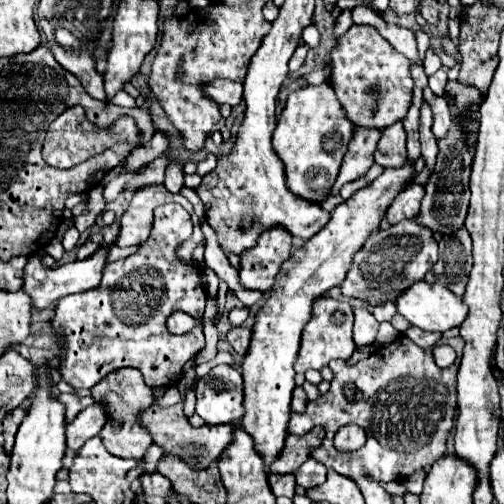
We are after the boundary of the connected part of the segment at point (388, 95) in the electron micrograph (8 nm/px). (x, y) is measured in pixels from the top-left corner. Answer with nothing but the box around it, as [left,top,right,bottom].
[331,25,413,129]

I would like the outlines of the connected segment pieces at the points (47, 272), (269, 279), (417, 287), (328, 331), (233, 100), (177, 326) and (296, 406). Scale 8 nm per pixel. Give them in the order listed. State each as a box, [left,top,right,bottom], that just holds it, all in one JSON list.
[[23,249,107,309],[239,227,291,291],[395,283,467,333],[295,297,357,373],[203,79,243,107],[167,311,203,335],[291,387,307,411]]

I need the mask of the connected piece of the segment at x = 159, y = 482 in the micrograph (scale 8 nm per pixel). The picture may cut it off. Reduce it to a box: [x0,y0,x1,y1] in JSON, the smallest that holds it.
[139,471,171,497]

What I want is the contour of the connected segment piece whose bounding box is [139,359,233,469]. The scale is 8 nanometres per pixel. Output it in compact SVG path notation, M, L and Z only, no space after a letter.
M187 361L185 367L183 367L183 374L181 380L177 381L175 386L179 390L181 395L181 401L177 405L171 407L149 407L147 411L143 411L143 415L139 415L139 423L143 423L143 427L147 427L149 435L153 437L155 443L159 443L165 453L171 453L171 455L179 455L183 457L191 467L197 463L199 469L205 469L209 467L213 461L217 461L217 457L221 455L223 447L227 447L231 443L231 437L233 437L233 425L203 425L199 429L191 427L187 420L184 411L185 394L189 387L192 387L195 383L195 361Z

